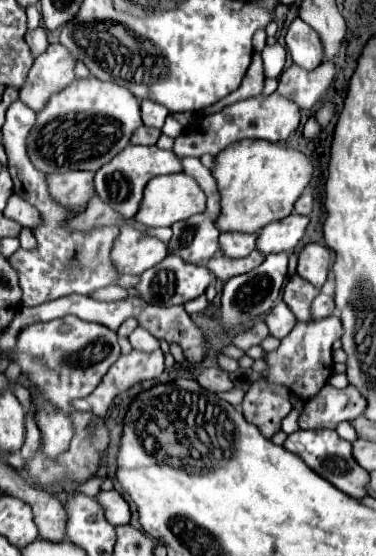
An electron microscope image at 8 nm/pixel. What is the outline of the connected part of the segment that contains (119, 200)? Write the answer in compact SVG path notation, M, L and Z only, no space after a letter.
M127 145L115 159L111 159L107 165L103 165L95 173L95 191L97 195L117 213L121 213L125 219L133 219L139 211L143 189L149 183L149 179L157 175L169 175L169 173L181 173L183 165L179 157L173 151L165 151L159 147L141 147L141 145Z

